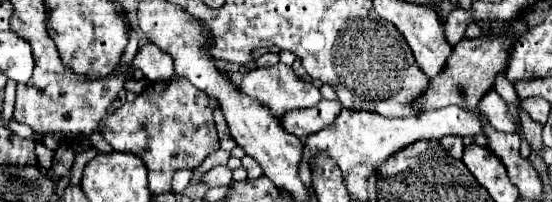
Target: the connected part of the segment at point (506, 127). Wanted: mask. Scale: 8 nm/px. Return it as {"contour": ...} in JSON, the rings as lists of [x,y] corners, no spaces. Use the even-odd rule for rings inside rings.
{"contour":[[[496,90],[488,92],[488,96],[484,96],[484,100],[480,100],[478,108],[480,108],[480,112],[484,112],[484,116],[488,116],[488,122],[496,130],[508,132],[508,134],[514,134],[518,130],[516,122],[514,122],[514,114],[510,112],[508,104],[502,100],[502,96]]]}

